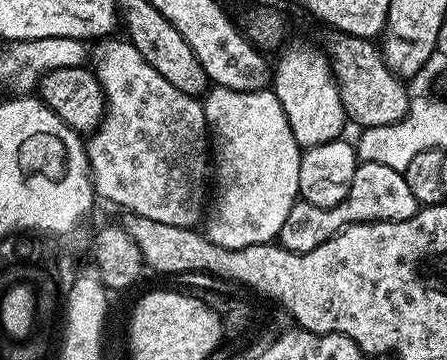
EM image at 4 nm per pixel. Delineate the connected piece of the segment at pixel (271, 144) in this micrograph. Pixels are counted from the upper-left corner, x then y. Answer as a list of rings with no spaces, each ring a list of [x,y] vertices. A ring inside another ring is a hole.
[[[212,86],[211,89],[203,95],[202,105],[204,115],[208,121],[208,132],[210,135],[210,150],[214,155],[214,182],[216,178],[216,195],[211,195],[210,205],[206,210],[206,233],[208,239],[214,244],[222,244],[222,248],[250,248],[254,244],[263,242],[272,242],[279,235],[282,224],[286,224],[286,216],[290,216],[290,208],[298,200],[300,185],[298,184],[298,172],[300,171],[300,156],[302,148],[294,140],[294,132],[290,132],[290,120],[286,120],[286,112],[282,112],[282,104],[278,96],[271,89],[255,90],[254,92],[238,92],[230,88],[221,86]]]

